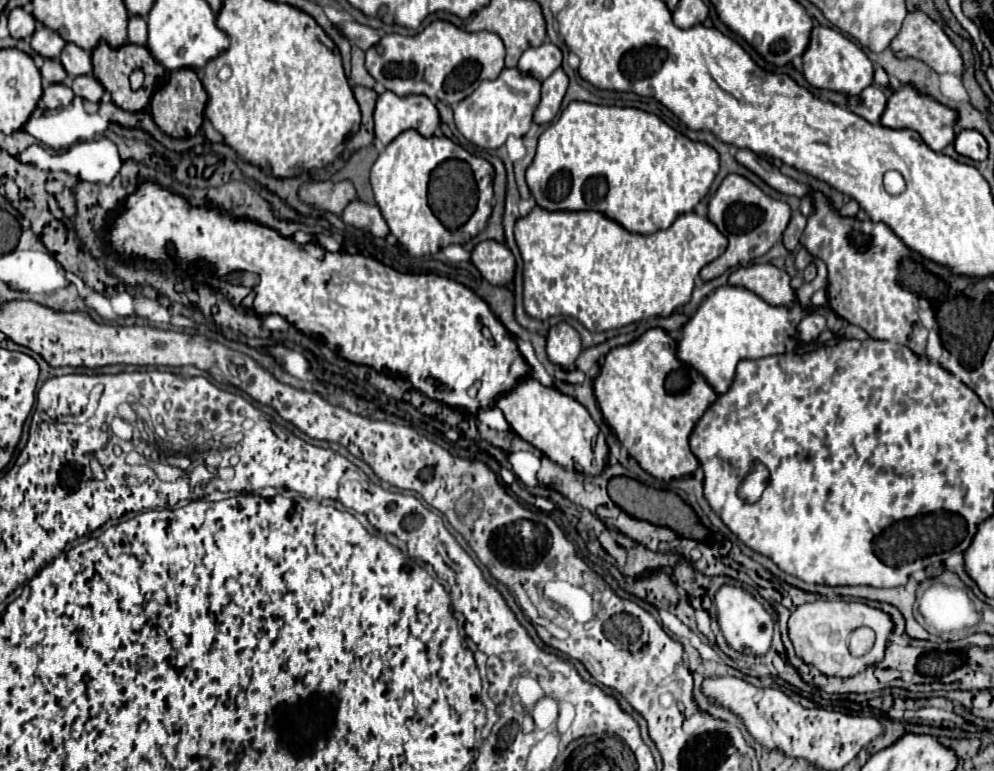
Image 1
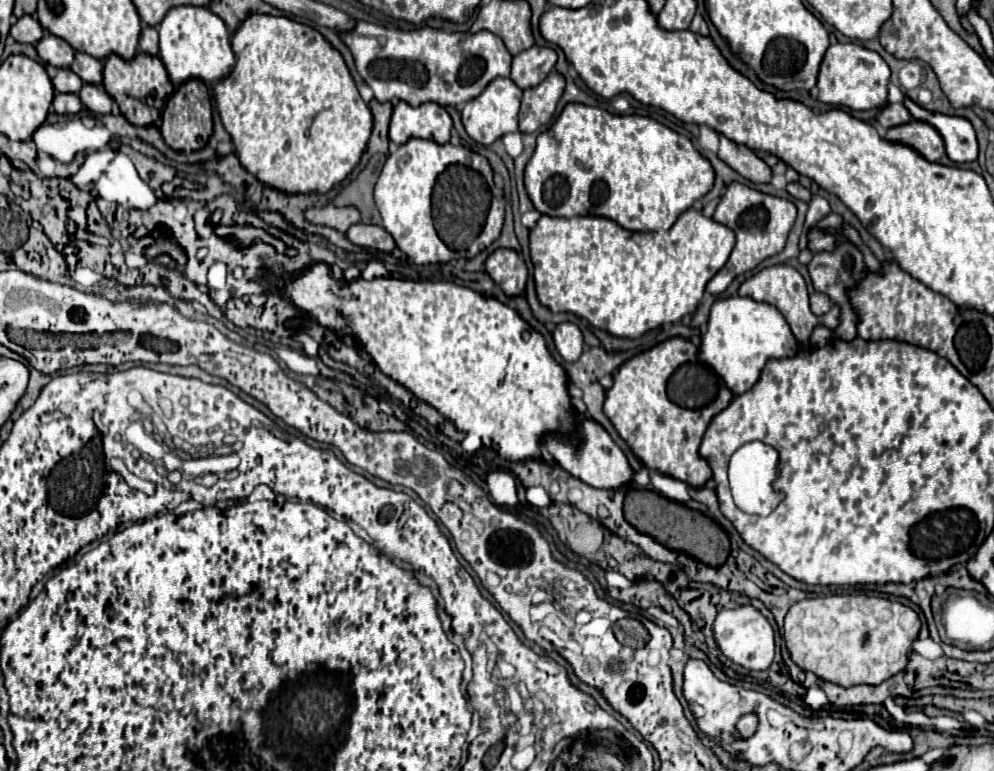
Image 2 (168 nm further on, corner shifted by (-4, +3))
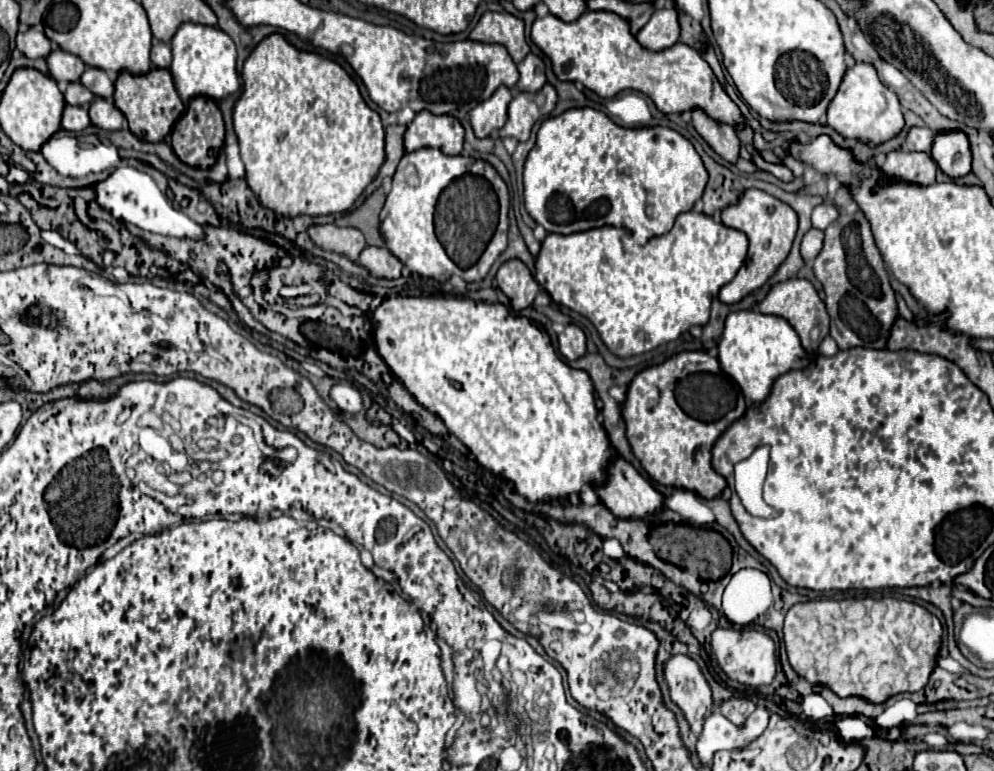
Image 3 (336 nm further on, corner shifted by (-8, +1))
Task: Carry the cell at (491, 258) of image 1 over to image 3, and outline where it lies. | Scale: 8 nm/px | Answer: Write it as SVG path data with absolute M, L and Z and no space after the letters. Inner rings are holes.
M506 261L496 273L496 285L510 299L514 311L522 311L530 307L538 295L538 283L532 277L530 269L520 261Z

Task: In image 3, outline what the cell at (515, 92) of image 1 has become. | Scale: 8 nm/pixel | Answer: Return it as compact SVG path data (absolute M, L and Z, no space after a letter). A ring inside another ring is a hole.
M498 87L496 93L470 111L470 125L476 137L494 135L506 123L506 109L512 99L508 87Z

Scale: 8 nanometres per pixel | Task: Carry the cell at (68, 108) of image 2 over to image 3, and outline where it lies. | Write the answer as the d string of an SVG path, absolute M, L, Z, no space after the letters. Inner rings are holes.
M66 105L64 115L62 115L62 127L70 133L78 133L84 131L90 125L90 117L86 109L78 109L72 105Z

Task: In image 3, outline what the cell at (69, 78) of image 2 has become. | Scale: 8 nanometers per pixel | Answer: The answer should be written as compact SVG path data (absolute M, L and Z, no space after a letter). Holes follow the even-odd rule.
M70 83L68 89L66 89L66 93L64 93L64 99L66 99L68 105L76 105L76 107L88 109L88 105L94 99L94 95L82 83Z

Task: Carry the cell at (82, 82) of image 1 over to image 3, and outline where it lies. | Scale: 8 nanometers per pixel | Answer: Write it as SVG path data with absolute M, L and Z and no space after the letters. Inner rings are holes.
M94 97L88 113L90 113L92 125L96 125L100 129L118 131L118 129L124 127L124 117L122 117L122 113L118 113L118 109L116 109L116 105L112 101Z

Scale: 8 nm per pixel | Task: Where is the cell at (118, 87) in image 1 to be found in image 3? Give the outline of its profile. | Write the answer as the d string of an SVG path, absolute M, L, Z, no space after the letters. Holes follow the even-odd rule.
M152 69L146 75L130 75L120 73L116 79L116 91L114 91L114 105L122 111L122 115L128 121L128 129L140 139L148 143L164 141L176 121L184 113L184 103L178 97L174 89L174 81L170 77L168 69Z

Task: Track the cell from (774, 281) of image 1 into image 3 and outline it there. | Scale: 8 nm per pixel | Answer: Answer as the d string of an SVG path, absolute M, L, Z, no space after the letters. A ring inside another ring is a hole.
M794 277L794 279L790 279L790 281L784 281L784 283L774 285L774 287L770 289L770 293L766 295L766 299L764 299L762 303L758 303L756 309L758 309L760 313L764 313L764 315L776 315L776 317L786 319L786 321L792 325L792 329L800 335L802 347L804 347L808 353L816 353L818 343L820 343L820 341L812 341L812 337L810 337L812 327L820 327L822 339L828 335L830 317L828 317L828 313L826 313L826 305L824 305L822 299L818 297L818 293L816 293L816 289L812 287L812 283L806 281L806 279Z

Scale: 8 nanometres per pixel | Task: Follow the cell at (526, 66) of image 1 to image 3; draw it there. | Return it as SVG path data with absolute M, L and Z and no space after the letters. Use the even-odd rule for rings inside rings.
M526 55L526 59L518 65L520 71L520 79L516 83L516 91L538 91L542 89L542 85L546 83L546 73L544 73L544 63L540 57L536 55Z

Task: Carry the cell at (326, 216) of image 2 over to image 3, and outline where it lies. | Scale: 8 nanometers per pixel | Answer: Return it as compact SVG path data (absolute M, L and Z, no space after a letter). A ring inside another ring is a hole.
M316 225L308 229L310 239L316 247L332 253L346 255L350 261L358 263L358 255L364 251L366 241L358 229L336 227L336 225Z

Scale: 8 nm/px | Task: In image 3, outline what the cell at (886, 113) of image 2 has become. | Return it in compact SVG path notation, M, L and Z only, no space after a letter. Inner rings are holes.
M912 127L908 131L908 139L904 149L906 151L918 151L918 153L930 153L934 143L934 133L928 127Z

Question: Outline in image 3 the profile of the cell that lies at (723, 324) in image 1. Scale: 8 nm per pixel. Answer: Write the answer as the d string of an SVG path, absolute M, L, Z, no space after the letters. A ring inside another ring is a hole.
M736 311L726 317L726 327L718 345L718 359L722 371L738 381L750 403L766 401L776 377L794 369L804 369L810 363L810 355L802 349L798 333L794 333L794 329L780 317L766 317L758 311Z

